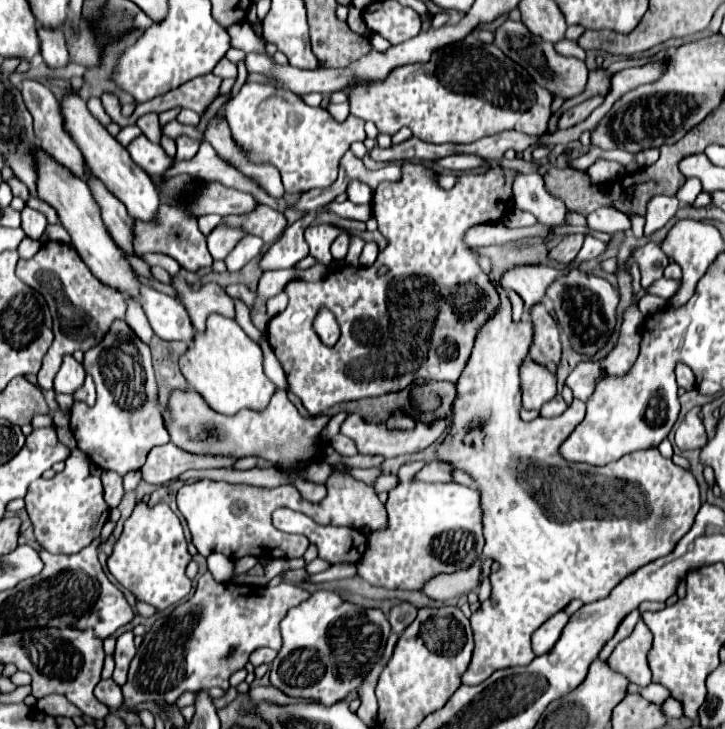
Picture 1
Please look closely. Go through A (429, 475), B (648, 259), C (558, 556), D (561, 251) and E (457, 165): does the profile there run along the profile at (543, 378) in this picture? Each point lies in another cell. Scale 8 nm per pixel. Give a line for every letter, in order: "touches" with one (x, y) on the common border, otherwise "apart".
A: apart
B: apart
C: touches (520, 381)
D: apart
E: apart

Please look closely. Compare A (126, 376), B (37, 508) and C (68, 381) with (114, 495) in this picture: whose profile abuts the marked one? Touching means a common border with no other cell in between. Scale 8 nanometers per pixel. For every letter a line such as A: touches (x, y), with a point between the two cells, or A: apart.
A: touches (112, 470)
B: touches (103, 491)
C: apart

